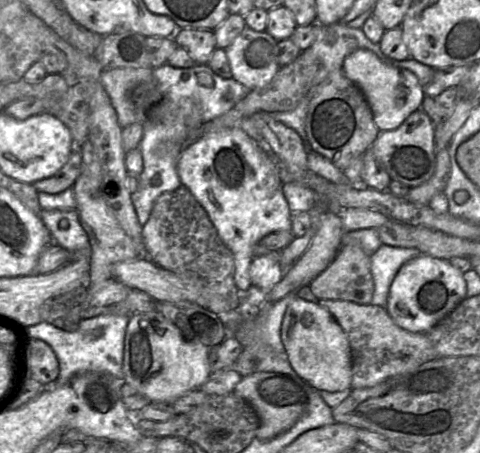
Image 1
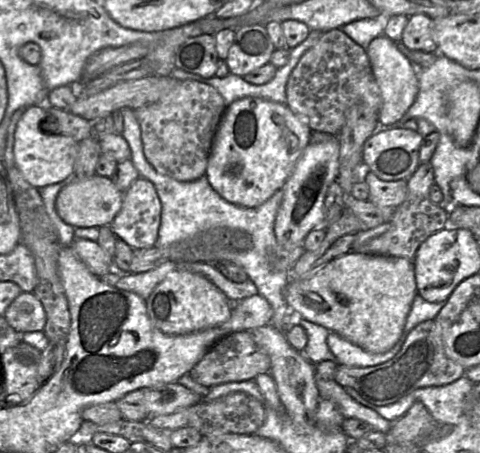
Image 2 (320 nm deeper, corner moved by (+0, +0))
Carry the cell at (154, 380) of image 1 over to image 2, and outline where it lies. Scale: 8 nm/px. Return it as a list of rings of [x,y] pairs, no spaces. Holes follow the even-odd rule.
[[[185,269],[170,272],[146,300],[151,323],[164,334],[181,335],[218,326],[231,316],[232,302],[205,276]]]

